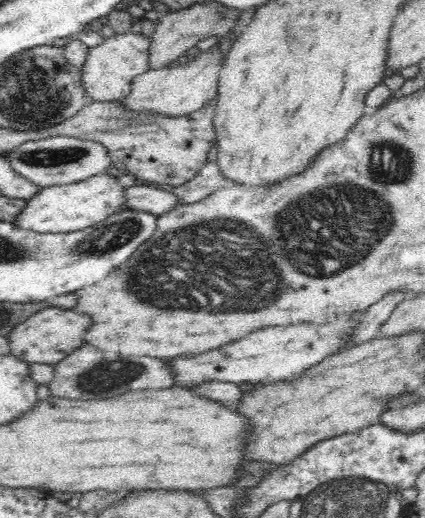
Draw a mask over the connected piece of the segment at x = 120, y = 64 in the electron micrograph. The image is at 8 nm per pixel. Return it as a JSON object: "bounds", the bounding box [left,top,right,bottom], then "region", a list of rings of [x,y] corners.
{"bounds":[81,32,151,101],"region":[[[133,32],[119,33],[107,37],[102,45],[91,47],[87,51],[84,65],[81,67],[81,83],[84,93],[93,101],[120,101],[129,94],[133,77],[149,69],[148,48],[151,36],[134,34]]]}

